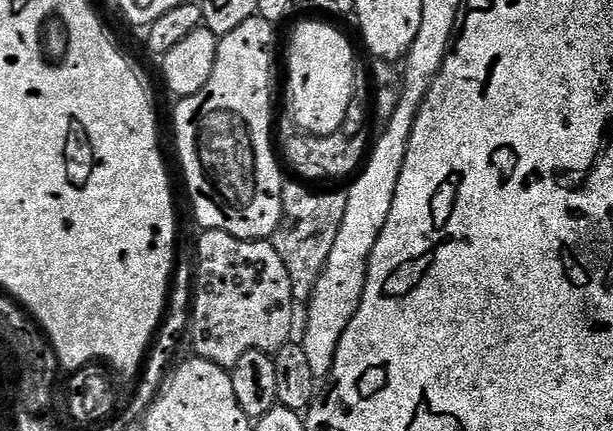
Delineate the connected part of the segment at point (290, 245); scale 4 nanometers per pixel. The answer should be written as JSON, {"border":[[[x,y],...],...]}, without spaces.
{"border":[[[347,191],[320,192],[317,196],[307,196],[304,192],[297,196],[285,195],[284,215],[288,218],[297,216],[297,220],[289,228],[287,225],[277,232],[274,243],[292,279],[293,301],[307,302],[312,299],[312,292],[330,258],[330,250],[334,250],[334,238],[338,238],[338,230],[342,230],[342,218],[346,218],[349,207],[350,196]]]}

